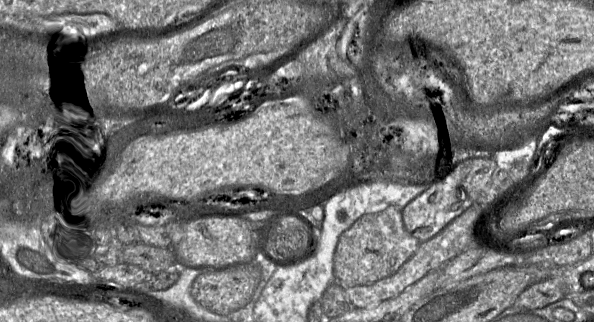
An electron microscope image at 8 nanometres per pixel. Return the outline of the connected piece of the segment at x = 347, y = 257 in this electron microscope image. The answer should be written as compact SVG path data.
M389 206L357 219L339 237L334 253L335 282L343 289L370 284L395 273L418 249L420 241L404 227L402 210Z

